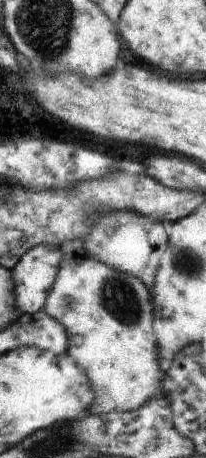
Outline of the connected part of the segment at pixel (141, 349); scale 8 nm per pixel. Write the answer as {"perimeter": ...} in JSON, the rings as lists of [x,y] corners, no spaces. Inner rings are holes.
{"perimeter":[[[81,250],[81,256],[73,252],[65,254],[65,266],[57,270],[56,282],[45,300],[43,312],[67,330],[70,338],[66,353],[85,371],[89,386],[97,390],[97,400],[105,400],[105,412],[137,410],[151,398],[163,396],[161,382],[167,371],[161,368],[161,357],[156,350],[151,300],[152,293],[135,276],[106,266],[87,250]]]}

